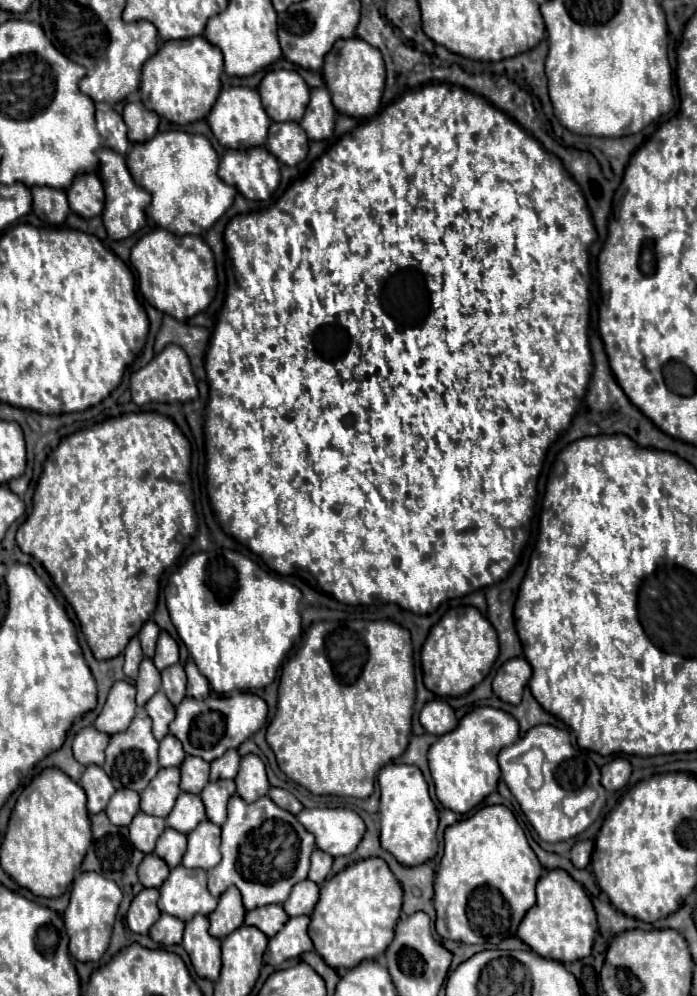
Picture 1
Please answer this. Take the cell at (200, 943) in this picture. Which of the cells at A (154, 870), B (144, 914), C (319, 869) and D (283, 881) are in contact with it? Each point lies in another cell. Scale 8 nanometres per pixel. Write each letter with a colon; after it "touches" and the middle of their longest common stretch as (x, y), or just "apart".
A: apart
B: apart
C: apart
D: apart

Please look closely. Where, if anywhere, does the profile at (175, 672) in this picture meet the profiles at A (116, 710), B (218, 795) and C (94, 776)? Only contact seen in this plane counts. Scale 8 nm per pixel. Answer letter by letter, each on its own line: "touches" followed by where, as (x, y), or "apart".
A: apart
B: apart
C: apart

